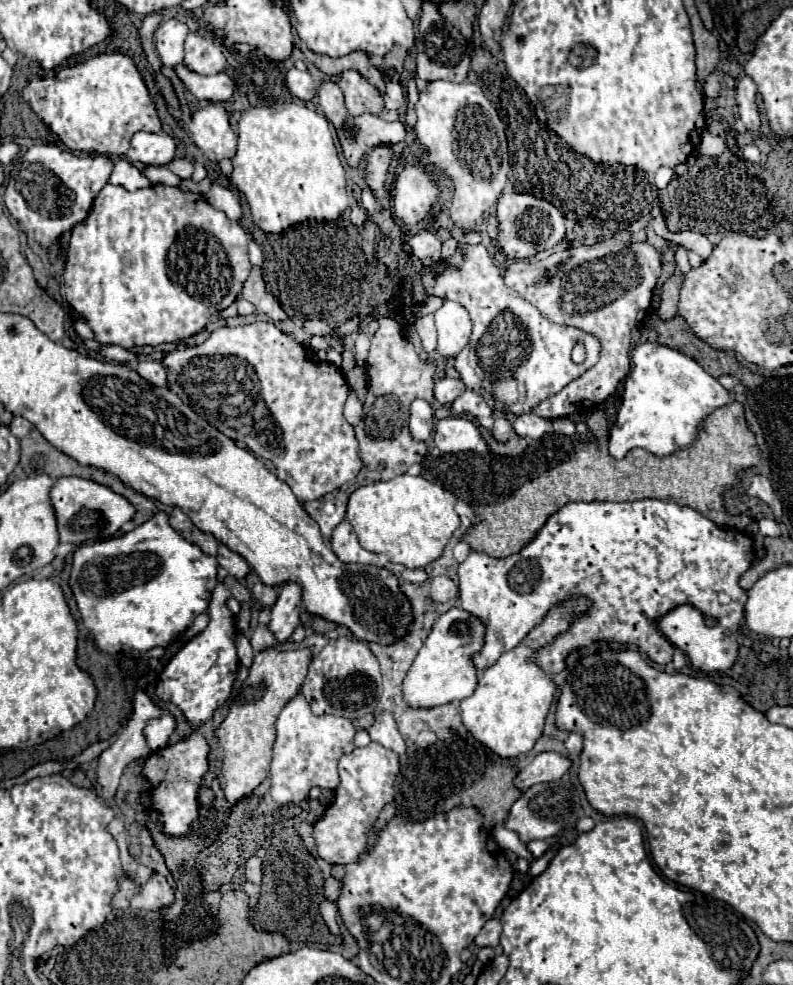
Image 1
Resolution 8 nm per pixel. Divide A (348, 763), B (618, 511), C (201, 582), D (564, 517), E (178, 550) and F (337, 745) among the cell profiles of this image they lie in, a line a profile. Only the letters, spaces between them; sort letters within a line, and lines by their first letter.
A
B D
C E
F

